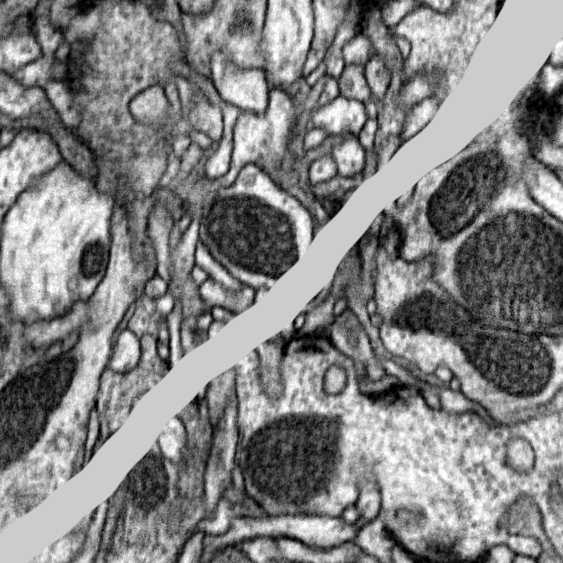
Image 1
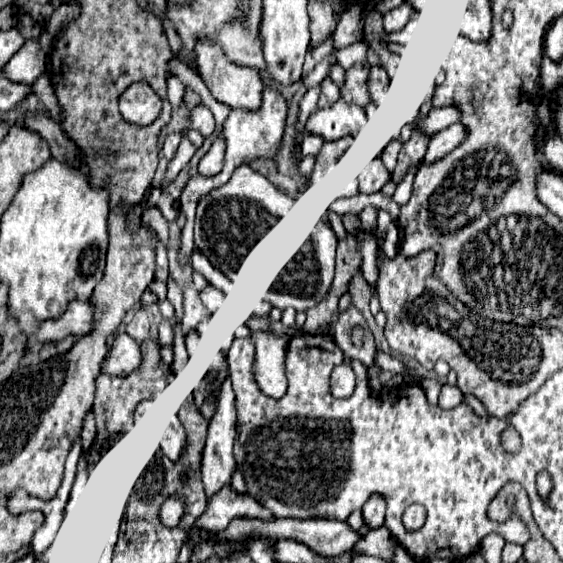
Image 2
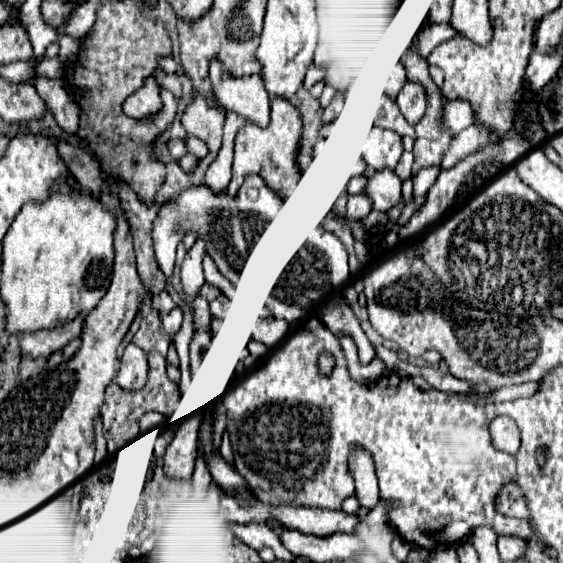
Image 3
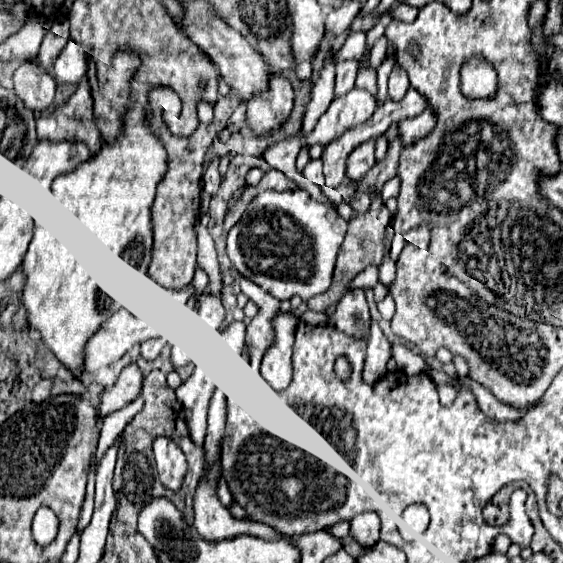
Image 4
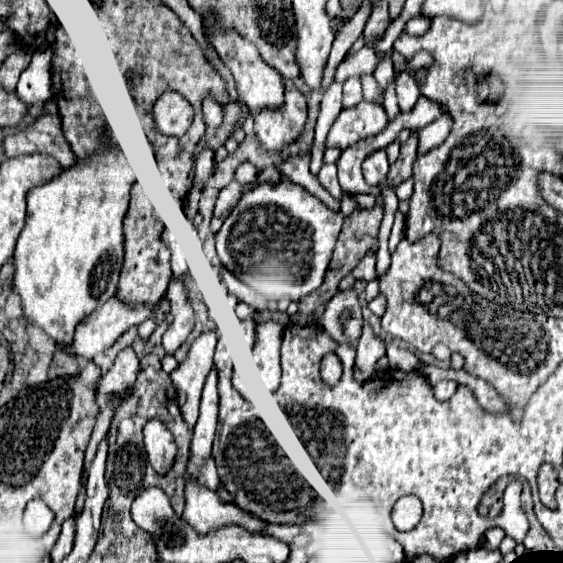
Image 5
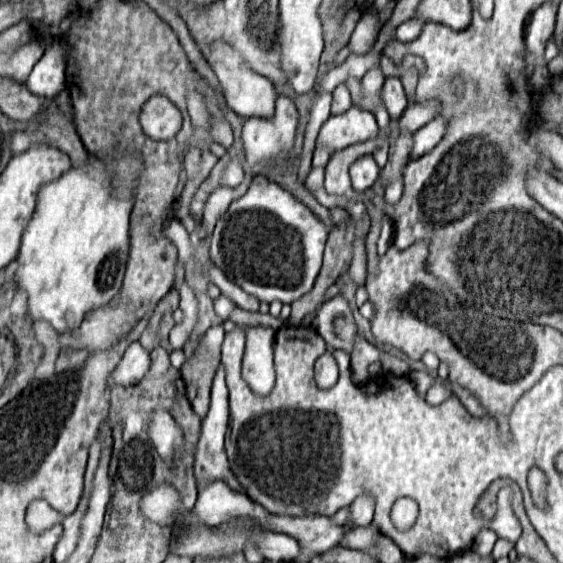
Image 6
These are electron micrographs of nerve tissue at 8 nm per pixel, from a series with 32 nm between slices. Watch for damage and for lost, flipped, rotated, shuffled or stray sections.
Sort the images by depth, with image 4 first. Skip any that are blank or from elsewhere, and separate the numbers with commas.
4, 5, 6, 2, 1, 3

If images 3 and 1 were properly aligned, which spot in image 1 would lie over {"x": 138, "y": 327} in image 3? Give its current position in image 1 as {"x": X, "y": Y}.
{"x": 133, "y": 311}

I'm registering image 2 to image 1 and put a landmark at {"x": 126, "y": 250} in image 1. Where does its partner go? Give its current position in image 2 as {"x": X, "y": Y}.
{"x": 122, "y": 252}

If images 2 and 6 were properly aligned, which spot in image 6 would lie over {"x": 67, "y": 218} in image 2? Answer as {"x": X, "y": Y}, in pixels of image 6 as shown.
{"x": 87, "y": 230}

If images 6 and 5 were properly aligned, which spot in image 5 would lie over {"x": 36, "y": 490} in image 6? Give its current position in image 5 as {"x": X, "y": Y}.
{"x": 34, "y": 491}

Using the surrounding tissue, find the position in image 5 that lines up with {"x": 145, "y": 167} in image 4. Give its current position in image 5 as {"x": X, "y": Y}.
{"x": 117, "y": 178}

